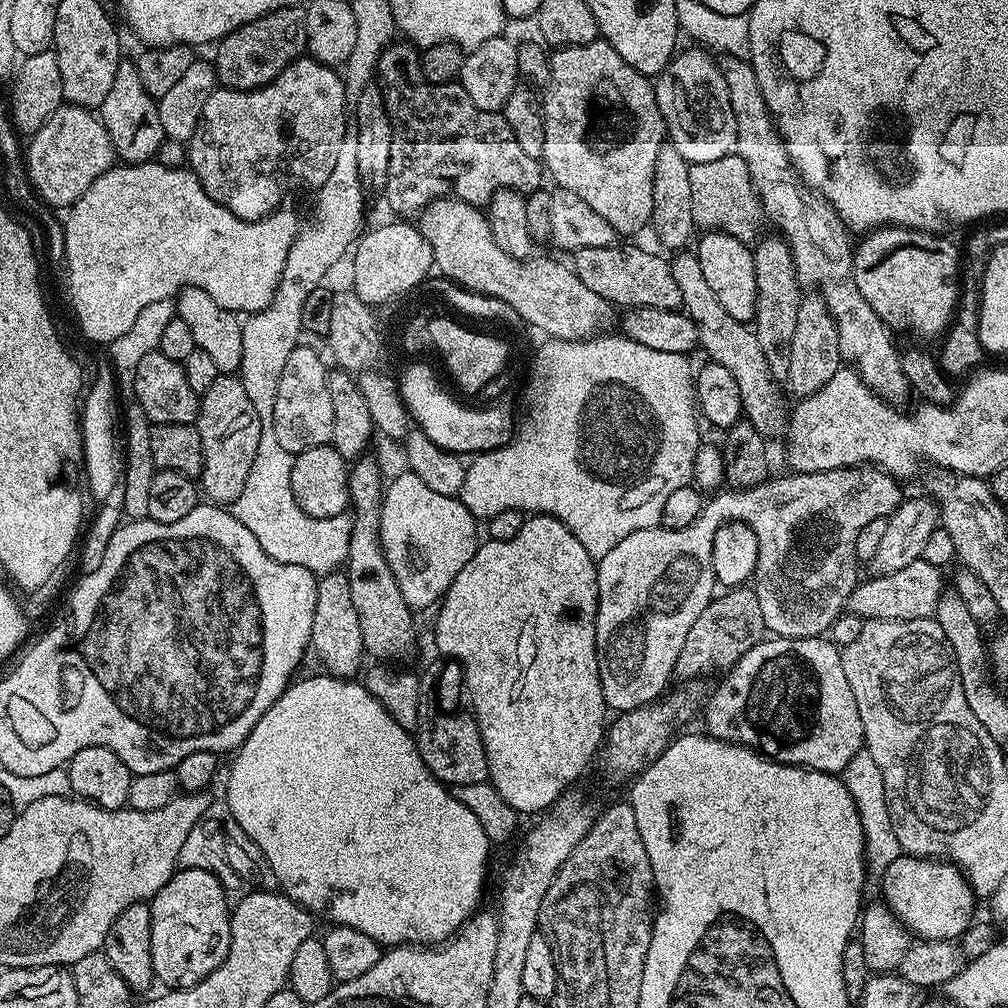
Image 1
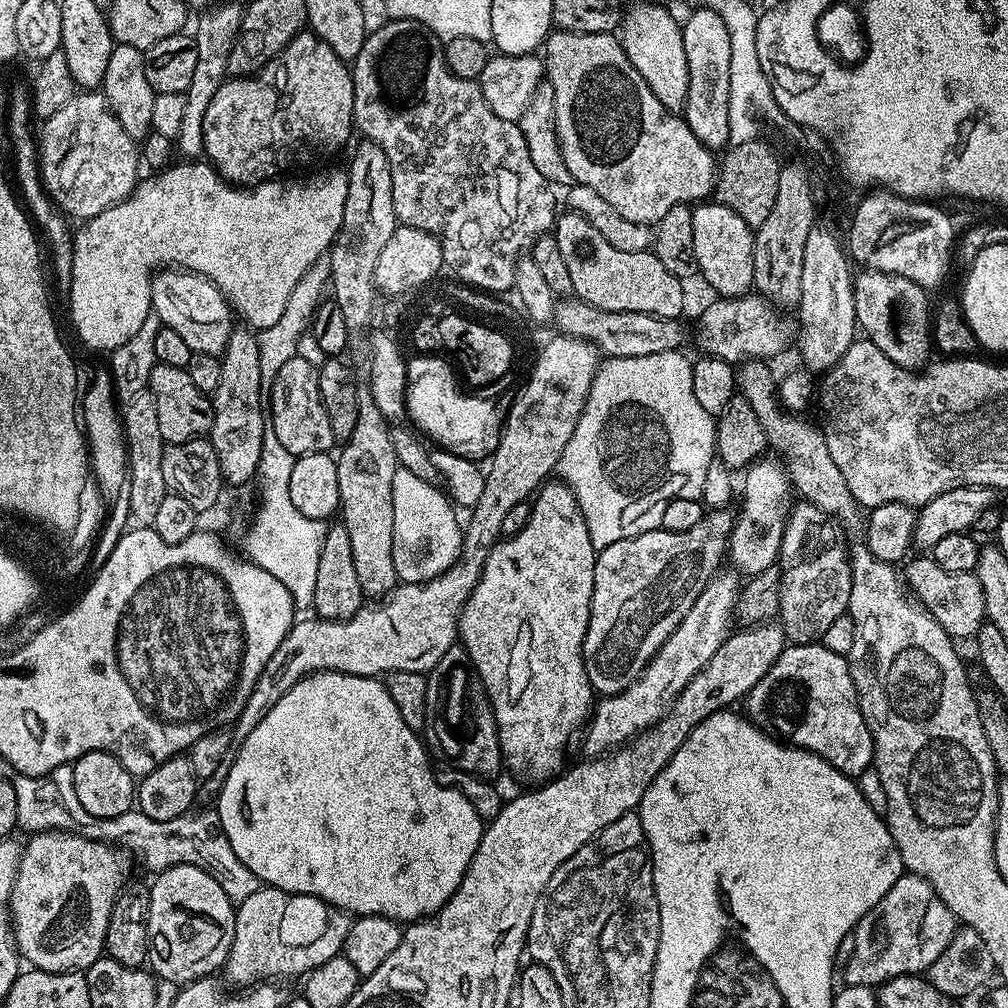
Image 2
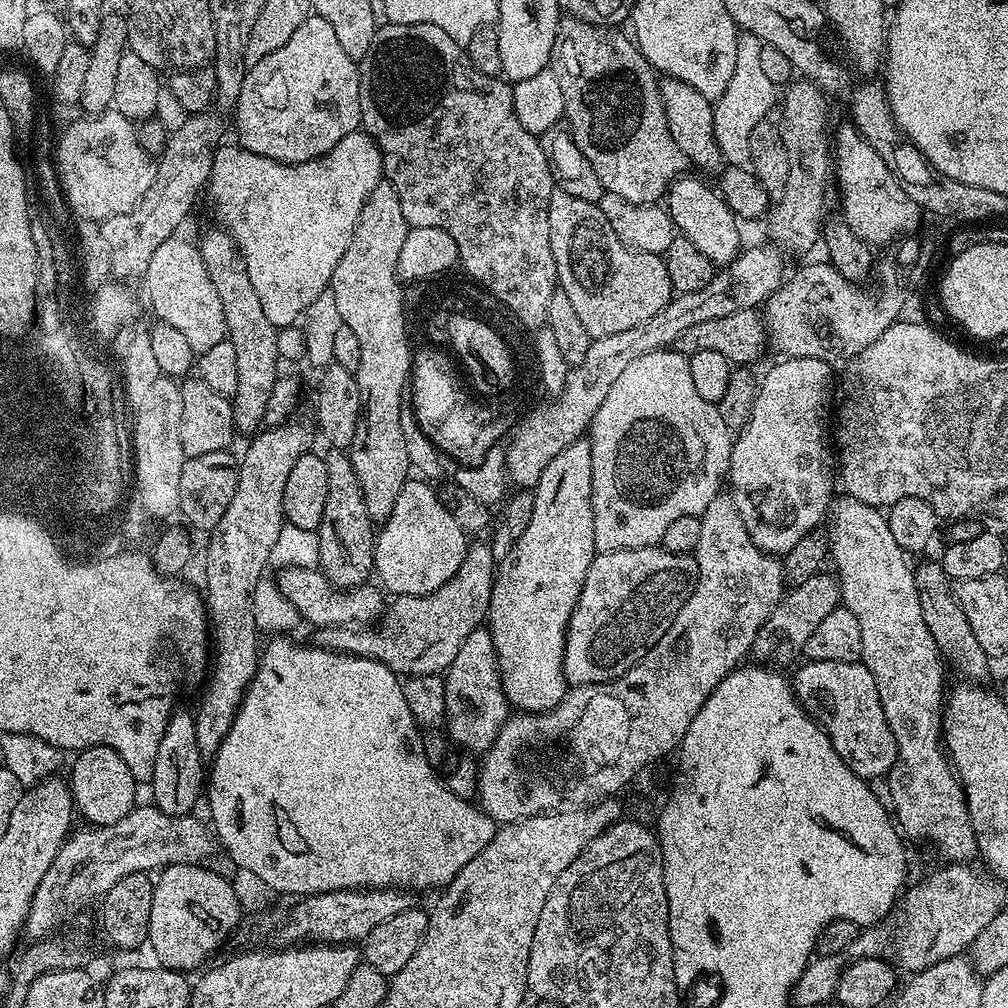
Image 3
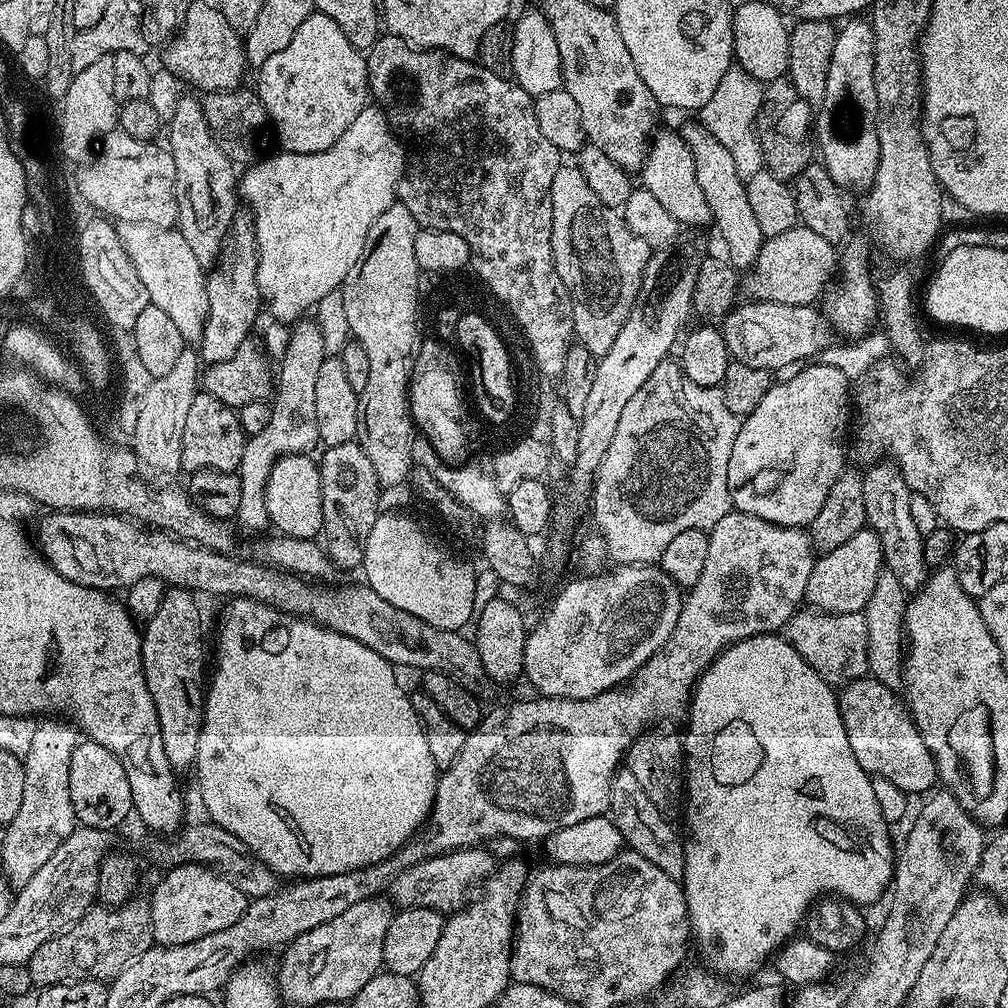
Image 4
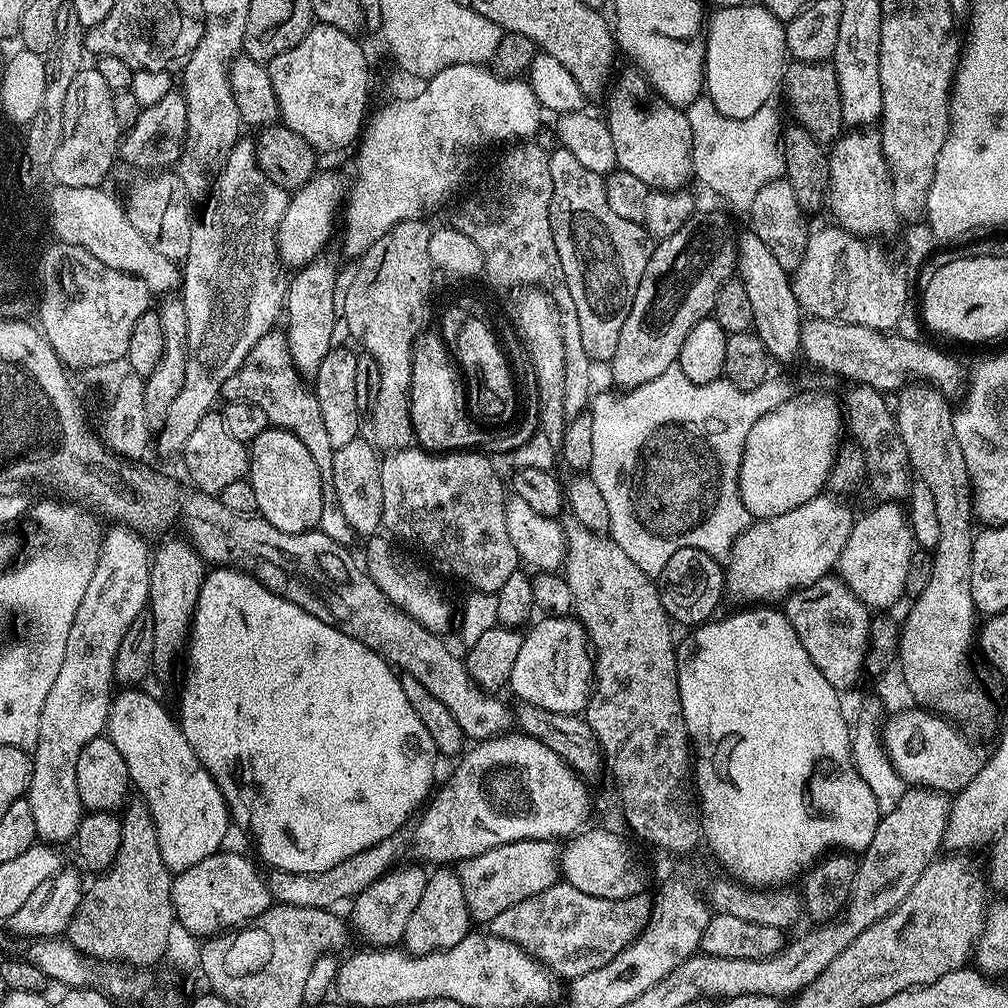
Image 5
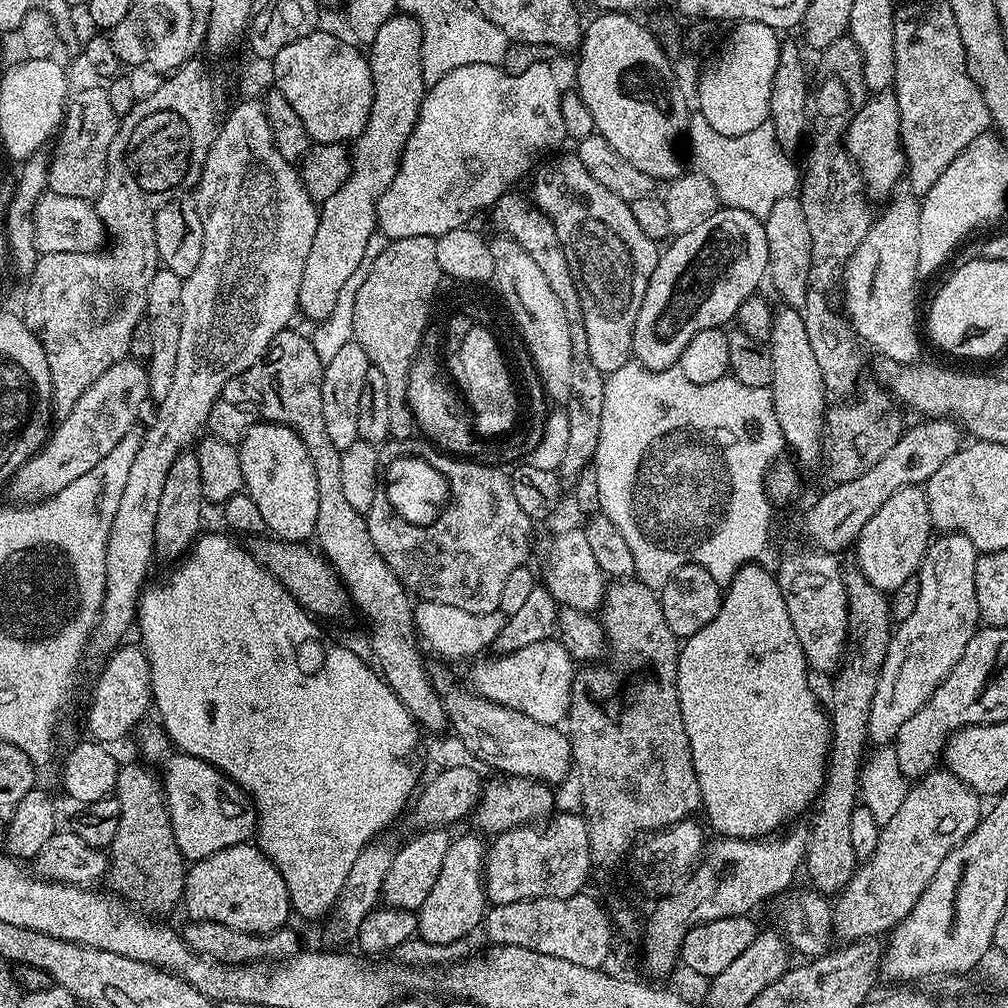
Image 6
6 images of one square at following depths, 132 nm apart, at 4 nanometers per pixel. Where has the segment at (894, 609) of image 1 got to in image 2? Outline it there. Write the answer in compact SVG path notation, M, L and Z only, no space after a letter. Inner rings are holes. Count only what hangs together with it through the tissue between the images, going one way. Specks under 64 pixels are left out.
M924 554L921 560L909 559L906 567L909 593L923 604L926 611L938 622L938 626L942 626L942 630L946 630L946 634L953 638L975 637L976 631L986 623L984 595L976 573L954 574L954 570L942 570L942 566L938 566L938 562L934 562L928 554Z

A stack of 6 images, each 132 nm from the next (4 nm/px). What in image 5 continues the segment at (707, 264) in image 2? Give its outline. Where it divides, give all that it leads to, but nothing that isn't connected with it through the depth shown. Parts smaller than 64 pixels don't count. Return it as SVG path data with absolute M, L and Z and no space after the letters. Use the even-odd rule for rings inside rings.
M635 74L629 80L621 82L614 92L615 103L612 113L607 113L608 129L614 138L614 154L616 163L621 169L634 178L642 178L642 182L650 190L662 192L674 192L685 187L689 179L693 179L692 170L692 135L690 134L690 122L687 111L683 107L671 104L656 95L651 84L644 79L643 75Z

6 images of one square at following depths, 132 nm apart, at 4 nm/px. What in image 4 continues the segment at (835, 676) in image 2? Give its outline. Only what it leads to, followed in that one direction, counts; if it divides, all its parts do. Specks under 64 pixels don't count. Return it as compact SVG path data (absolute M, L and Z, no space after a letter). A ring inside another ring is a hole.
M875 678L843 685L838 699L842 722L846 726L846 738L850 738L850 750L854 750L858 766L862 766L869 776L894 782L898 790L909 794L927 793L933 787L931 784L935 785L938 780L936 763L905 701L901 697L899 700L896 695L893 689Z

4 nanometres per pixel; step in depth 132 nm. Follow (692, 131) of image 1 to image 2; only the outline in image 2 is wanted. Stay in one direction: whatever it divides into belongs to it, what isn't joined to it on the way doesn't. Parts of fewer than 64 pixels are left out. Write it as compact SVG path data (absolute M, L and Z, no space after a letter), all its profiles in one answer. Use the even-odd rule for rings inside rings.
M701 6L697 12L690 13L682 27L686 62L690 70L690 90L682 115L690 130L694 130L694 134L707 148L720 150L728 144L730 34L726 30L726 22L722 22L720 15L707 6Z

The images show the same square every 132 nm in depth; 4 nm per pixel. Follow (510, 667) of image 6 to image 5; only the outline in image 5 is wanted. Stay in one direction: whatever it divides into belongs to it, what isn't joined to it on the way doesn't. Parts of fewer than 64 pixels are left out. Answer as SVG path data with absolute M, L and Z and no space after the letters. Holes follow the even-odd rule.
M545 615L540 619L544 620L537 619L531 625L533 628L523 633L522 650L518 650L518 659L514 661L510 688L520 695L519 699L523 703L542 706L542 710L583 713L588 707L588 698L592 695L594 680L594 656L590 651L590 641L587 632L584 631L584 625L568 616Z

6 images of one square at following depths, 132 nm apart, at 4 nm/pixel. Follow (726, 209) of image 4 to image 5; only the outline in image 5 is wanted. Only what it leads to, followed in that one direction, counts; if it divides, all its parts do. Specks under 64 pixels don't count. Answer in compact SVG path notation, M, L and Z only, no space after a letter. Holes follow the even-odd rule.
M752 230L740 232L736 245L736 272L742 286L746 286L746 295L750 297L752 328L758 339L766 346L769 357L780 360L792 360L801 355L800 329L802 313L798 298L794 298L792 278L789 269L778 266L778 258L770 254L770 246L762 242Z

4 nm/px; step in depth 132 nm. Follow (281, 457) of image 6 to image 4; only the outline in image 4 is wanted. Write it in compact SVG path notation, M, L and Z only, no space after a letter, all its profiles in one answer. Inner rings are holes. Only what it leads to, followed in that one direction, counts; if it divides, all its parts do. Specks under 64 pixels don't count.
M305 454L302 456L284 456L274 466L274 470L268 479L266 486L266 510L268 511L268 523L274 529L277 528L277 533L280 536L293 536L294 538L302 538L303 540L316 540L323 533L324 519L322 518L322 482L320 481L320 466L319 463L311 455Z

